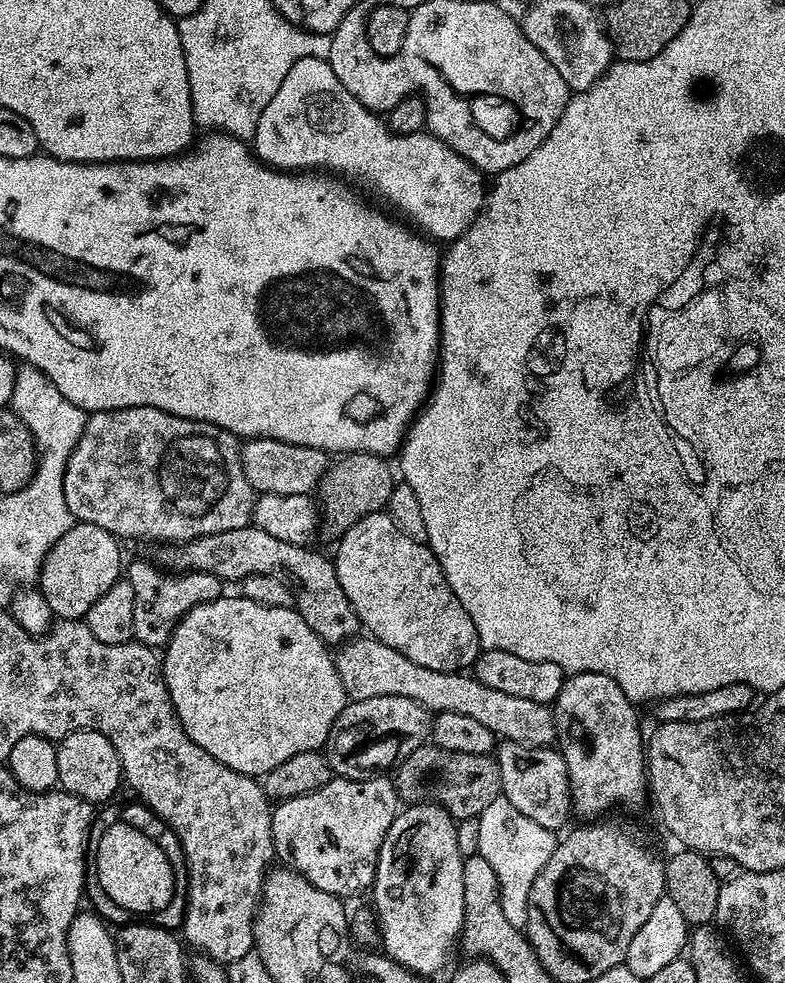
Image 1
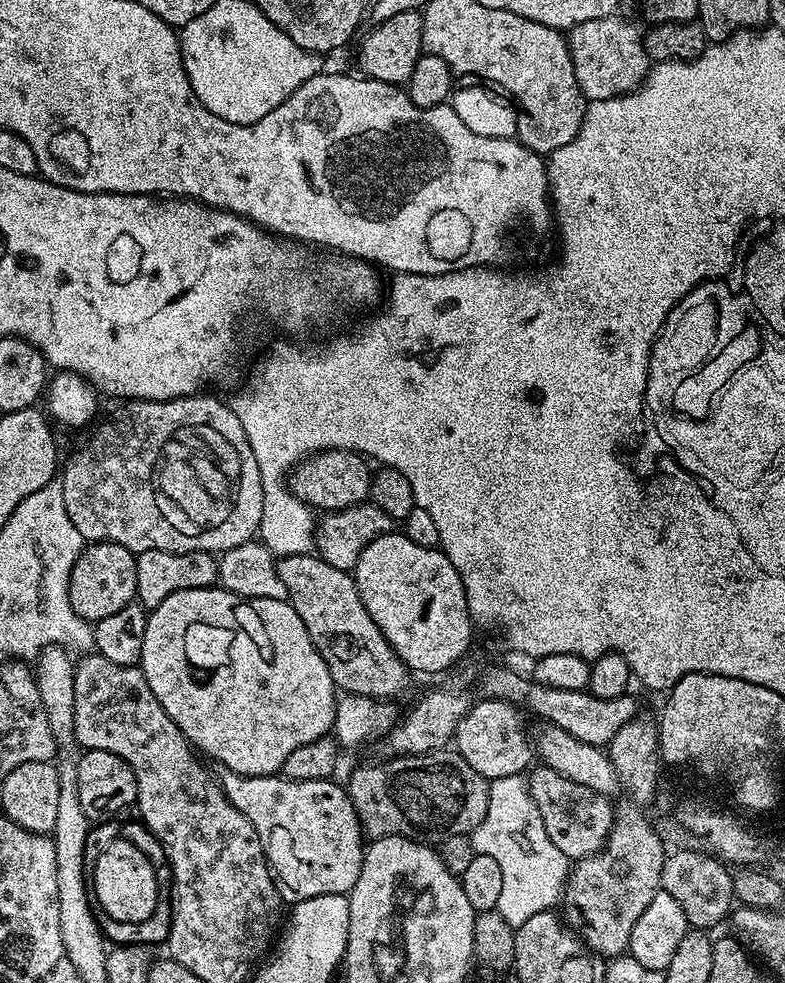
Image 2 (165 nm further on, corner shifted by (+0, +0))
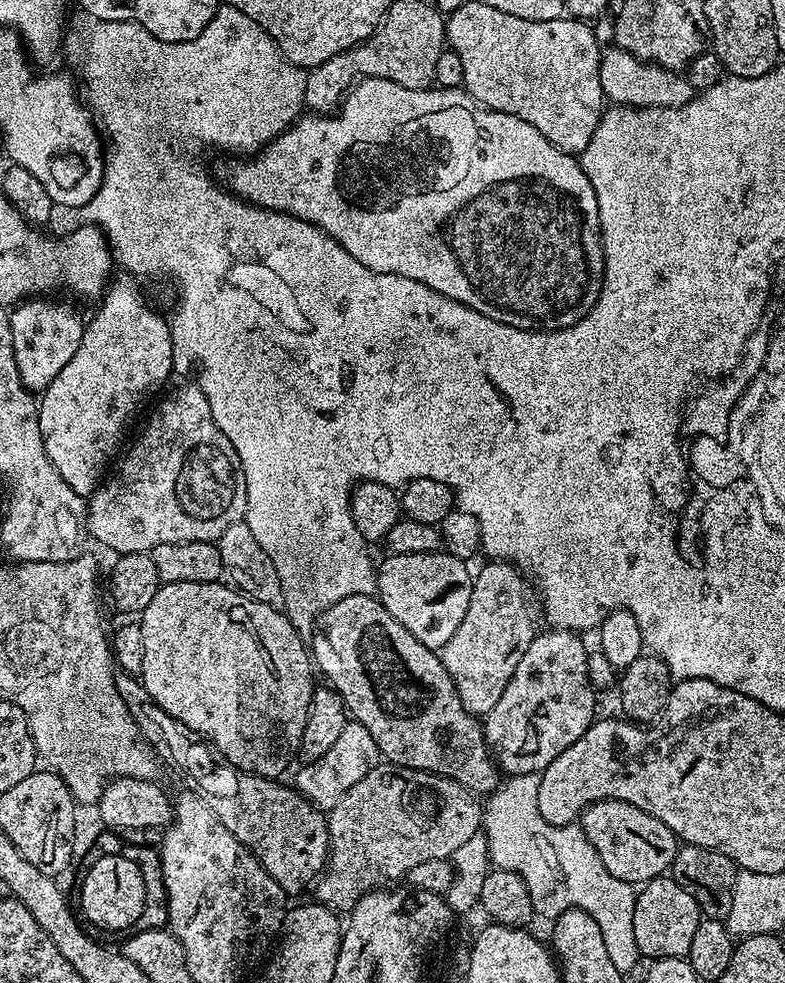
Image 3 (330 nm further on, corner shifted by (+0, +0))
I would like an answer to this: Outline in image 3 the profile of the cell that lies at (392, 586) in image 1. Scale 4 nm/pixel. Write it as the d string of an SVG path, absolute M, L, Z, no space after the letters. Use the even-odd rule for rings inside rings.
M446 551L431 552L430 554L398 554L397 556L385 555L385 560L378 564L376 573L375 595L382 606L390 610L390 618L394 622L402 622L422 646L439 650L454 638L458 626L462 626L462 618L466 618L466 606L472 601L473 573L468 573L469 565L463 560L454 558Z

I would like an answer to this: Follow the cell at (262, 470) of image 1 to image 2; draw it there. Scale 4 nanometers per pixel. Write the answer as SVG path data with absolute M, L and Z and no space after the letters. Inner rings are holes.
M326 450L301 460L287 477L288 489L303 504L325 513L341 512L343 508L353 508L369 499L372 490L373 469L368 469L369 461L358 452L350 450Z

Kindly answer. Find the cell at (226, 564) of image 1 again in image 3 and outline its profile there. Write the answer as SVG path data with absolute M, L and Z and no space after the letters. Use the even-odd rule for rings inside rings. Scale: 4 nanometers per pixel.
M375 595L342 598L342 602L334 602L334 606L330 606L324 612L321 612L316 617L316 626L310 636L310 655L319 675L321 672L328 679L325 681L335 688L336 692L344 700L345 709L350 713L351 719L357 720L362 726L366 726L366 730L370 730L381 757L387 763L445 776L462 786L466 786L474 794L481 794L480 792L491 794L496 791L498 787L498 779L496 780L498 769L496 761L492 759L488 751L488 743L484 740L483 723L462 706L458 690L454 686L446 666L440 661L439 655L433 649L422 646L422 642L418 642L418 638L414 638L414 634L410 634L410 630L406 630L406 626L402 626L402 622L394 622L394 618L390 618L390 610L386 610L386 606L382 606Z

